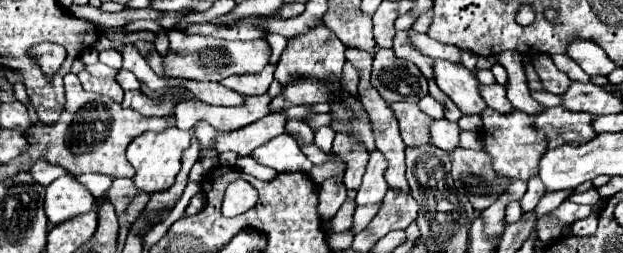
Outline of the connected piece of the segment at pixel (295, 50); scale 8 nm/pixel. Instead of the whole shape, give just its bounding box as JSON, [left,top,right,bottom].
[275,20,345,84]

